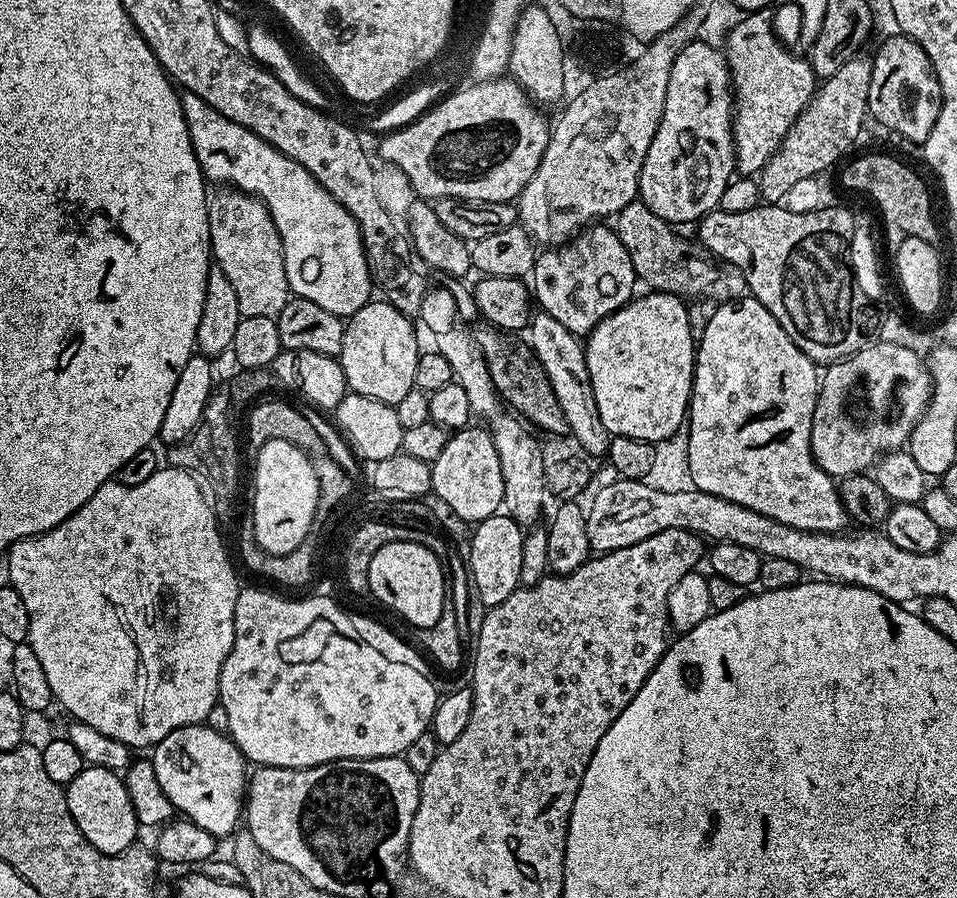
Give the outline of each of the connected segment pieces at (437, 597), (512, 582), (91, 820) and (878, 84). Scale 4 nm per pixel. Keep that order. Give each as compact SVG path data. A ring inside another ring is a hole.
M390 542L370 558L368 592L380 604L397 612L417 630L434 626L442 618L442 606L446 602L442 566L438 558L426 546L418 542Z
M497 514L479 521L475 525L476 533L472 536L472 545L468 548L466 564L470 569L470 584L474 589L474 596L484 603L485 609L498 606L514 594L514 590L521 587L519 574L521 573L522 548L525 529L507 514Z
M85 766L66 786L70 814L82 830L86 842L107 856L119 856L137 843L136 815L130 806L130 794L126 790L121 773L111 772L108 768Z
M889 36L885 44L871 57L872 77L868 91L868 116L876 119L884 128L897 132L904 140L916 146L923 145L934 130L940 113L940 83L932 69L930 58L918 42L909 36Z

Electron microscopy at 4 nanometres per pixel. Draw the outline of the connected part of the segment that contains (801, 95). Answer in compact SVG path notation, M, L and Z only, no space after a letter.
M771 7L741 15L741 20L728 32L728 74L732 77L732 141L736 147L736 172L752 178L770 162L778 146L786 138L790 126L802 114L818 87L816 71L811 63L795 56L776 37Z

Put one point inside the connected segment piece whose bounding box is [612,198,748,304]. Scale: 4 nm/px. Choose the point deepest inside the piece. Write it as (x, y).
(663, 260)

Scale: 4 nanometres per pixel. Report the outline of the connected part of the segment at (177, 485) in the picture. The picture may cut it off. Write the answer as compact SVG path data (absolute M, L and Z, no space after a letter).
M160 466L154 474L150 474L150 478L146 478L146 482L138 482L138 486L126 486L119 482L102 485L79 510L70 514L70 518L41 536L17 540L6 553L10 570L9 585L18 590L18 594L22 594L22 602L26 602L26 643L32 647L34 654L38 654L38 662L42 662L42 671L46 673L46 682L50 682L53 701L61 704L72 720L94 726L98 734L106 734L106 738L118 738L118 742L133 750L151 749L179 727L204 724L210 708L220 699L220 675L234 646L234 602L242 584L236 581L232 560L220 537L221 525L206 492L205 496L199 482L190 473L180 468Z

